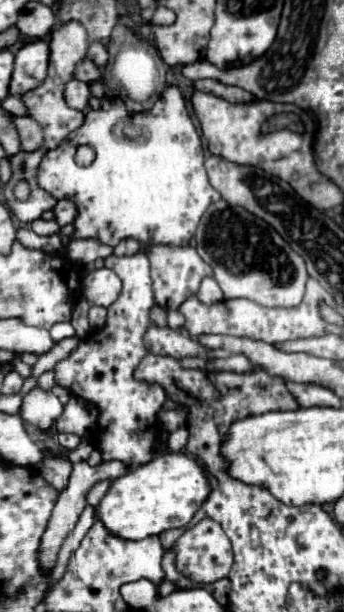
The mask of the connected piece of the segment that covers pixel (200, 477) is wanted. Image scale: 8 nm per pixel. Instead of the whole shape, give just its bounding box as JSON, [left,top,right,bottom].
[88,452,212,540]

